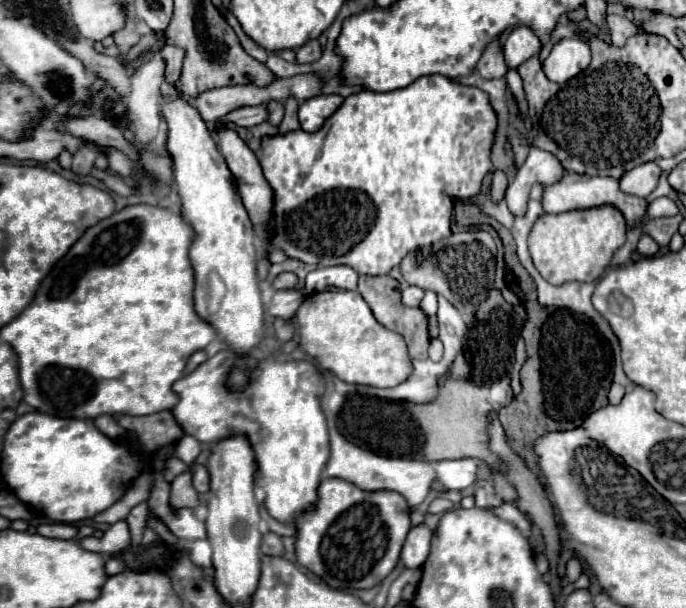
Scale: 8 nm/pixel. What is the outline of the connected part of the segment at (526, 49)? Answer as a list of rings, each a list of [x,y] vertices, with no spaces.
[[[521,25],[511,29],[505,41],[505,59],[509,67],[519,67],[523,61],[527,61],[533,55],[539,55],[541,41],[533,33],[533,29]]]

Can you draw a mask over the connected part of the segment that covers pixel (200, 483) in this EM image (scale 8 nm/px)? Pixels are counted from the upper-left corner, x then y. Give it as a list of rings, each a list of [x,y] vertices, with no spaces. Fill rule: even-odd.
[[[191,465],[191,471],[193,471],[193,487],[199,493],[209,491],[209,473],[207,473],[207,469],[203,465]]]

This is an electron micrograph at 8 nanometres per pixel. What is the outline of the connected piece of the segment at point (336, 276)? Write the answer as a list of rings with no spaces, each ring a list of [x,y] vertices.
[[[335,265],[335,267],[319,267],[307,275],[307,283],[303,293],[317,293],[325,291],[327,287],[337,287],[337,289],[347,289],[353,291],[357,289],[357,271],[351,269],[349,265]]]

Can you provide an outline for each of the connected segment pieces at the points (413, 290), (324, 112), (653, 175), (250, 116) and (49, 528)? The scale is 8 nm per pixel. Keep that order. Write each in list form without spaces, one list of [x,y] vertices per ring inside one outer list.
[[[405,287],[403,293],[401,293],[401,301],[403,305],[409,305],[409,307],[419,307],[421,299],[423,299],[423,289],[421,287]]]
[[[317,95],[301,103],[299,121],[303,131],[317,131],[325,119],[343,103],[341,95]]]
[[[643,163],[643,165],[627,171],[619,179],[619,189],[623,193],[631,193],[631,195],[637,195],[637,197],[647,197],[657,187],[659,173],[661,173],[661,169],[657,167],[657,163]]]
[[[257,105],[257,107],[241,107],[241,109],[235,109],[231,111],[229,115],[221,117],[219,123],[235,123],[235,125],[241,125],[241,127],[253,127],[253,125],[259,125],[263,121],[267,121],[269,117],[269,109],[267,105]]]
[[[49,523],[49,525],[39,525],[37,533],[51,539],[75,539],[77,527],[69,523]]]

